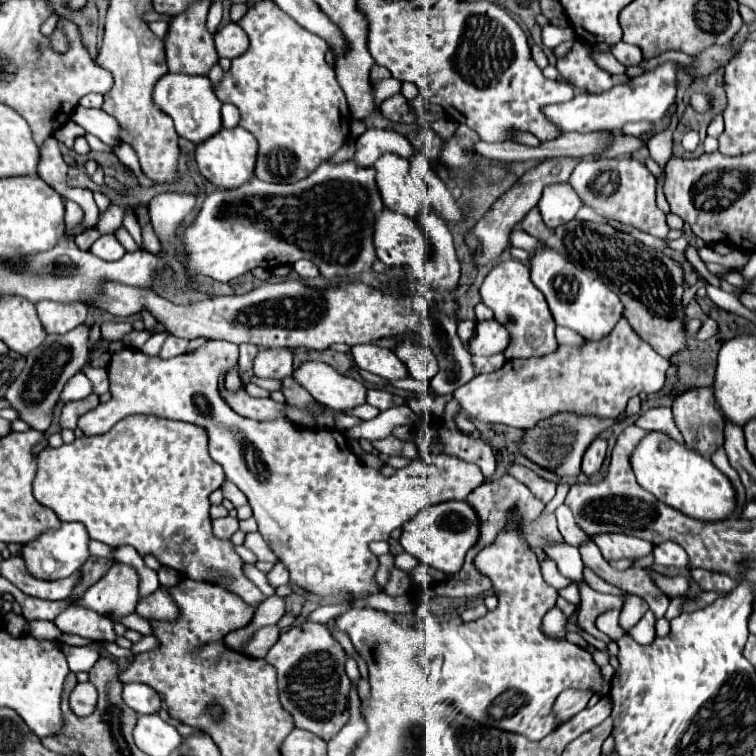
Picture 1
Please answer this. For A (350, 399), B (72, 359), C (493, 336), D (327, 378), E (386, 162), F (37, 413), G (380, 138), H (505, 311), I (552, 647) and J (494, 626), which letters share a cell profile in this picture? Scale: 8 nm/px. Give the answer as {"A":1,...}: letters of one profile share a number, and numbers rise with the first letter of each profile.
{"A":1,"B":2,"C":3,"D":1,"E":4,"F":2,"G":5,"H":6,"I":7,"J":7}

